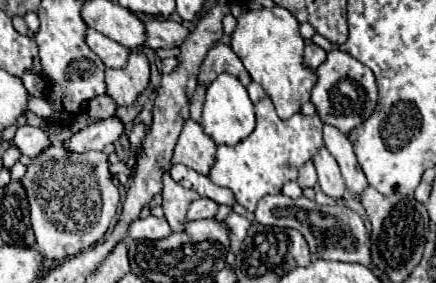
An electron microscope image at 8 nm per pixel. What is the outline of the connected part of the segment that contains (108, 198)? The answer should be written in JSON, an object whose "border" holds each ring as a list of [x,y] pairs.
{"border":[[[50,144],[40,156],[32,158],[32,164],[26,166],[26,174],[20,180],[26,190],[26,200],[30,206],[30,222],[36,236],[36,248],[44,254],[44,258],[64,260],[72,258],[84,248],[94,246],[104,232],[108,230],[112,218],[116,216],[118,206],[118,188],[110,176],[110,162],[104,150],[92,152],[68,152],[62,144]]]}

